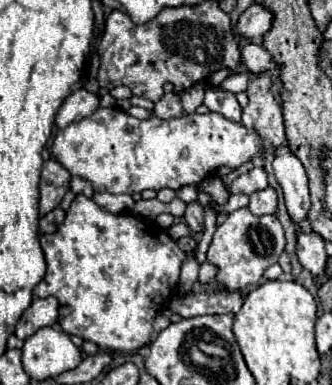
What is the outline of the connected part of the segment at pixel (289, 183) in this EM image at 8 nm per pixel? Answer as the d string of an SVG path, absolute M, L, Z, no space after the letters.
M283 146L277 150L277 156L273 160L273 170L277 182L283 188L291 220L295 224L307 220L307 214L311 210L311 200L309 200L307 172L299 162L299 158L287 146Z

